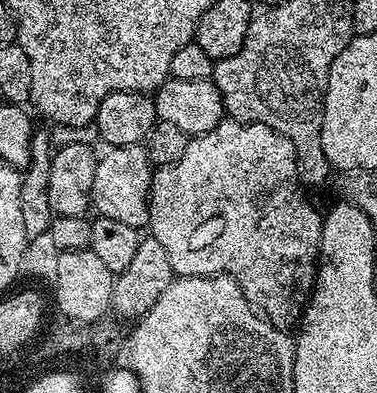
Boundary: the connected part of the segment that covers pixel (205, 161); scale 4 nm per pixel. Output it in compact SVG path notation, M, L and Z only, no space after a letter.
M229 117L223 118L208 133L196 135L188 141L188 149L180 161L176 161L167 167L160 167L155 170L150 182L150 221L148 224L149 234L168 253L168 261L172 265L175 276L185 277L187 275L230 275L238 282L244 297L250 302L255 311L261 313L273 327L279 327L282 331L290 331L299 326L302 312L306 310L306 304L314 289L314 277L318 274L320 252L322 250L322 220L323 216L318 215L316 208L310 204L307 188L298 180L296 169L296 149L288 137L276 133L263 123L241 123Z

